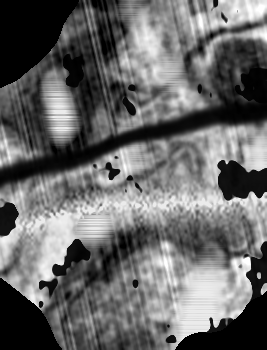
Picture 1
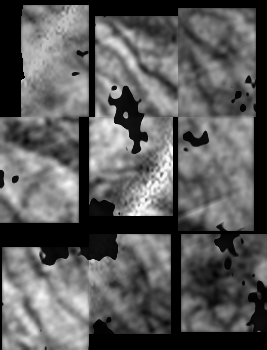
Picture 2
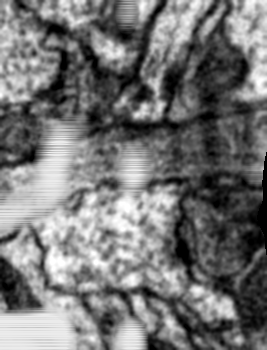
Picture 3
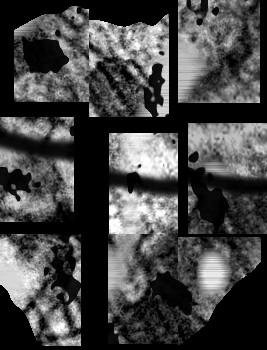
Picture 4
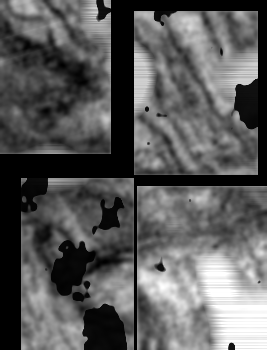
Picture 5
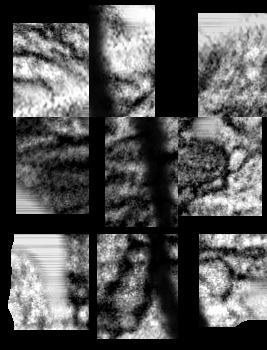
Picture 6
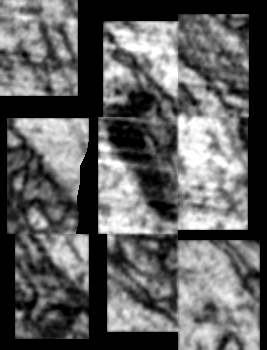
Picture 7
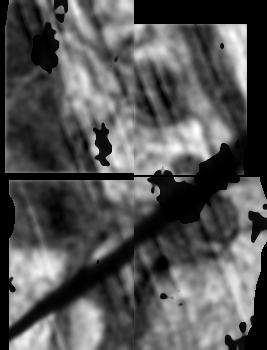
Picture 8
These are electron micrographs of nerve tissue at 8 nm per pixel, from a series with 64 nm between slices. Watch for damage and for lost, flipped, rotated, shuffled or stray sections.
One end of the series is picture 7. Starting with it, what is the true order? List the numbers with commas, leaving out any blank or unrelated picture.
7, 2, 5, 6, 3, 4, 8, 1

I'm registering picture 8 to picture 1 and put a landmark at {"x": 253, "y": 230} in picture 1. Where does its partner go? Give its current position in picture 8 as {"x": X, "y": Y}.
{"x": 232, "y": 204}

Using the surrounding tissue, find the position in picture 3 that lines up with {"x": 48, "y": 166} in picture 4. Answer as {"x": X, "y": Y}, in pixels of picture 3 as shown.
{"x": 100, "y": 293}

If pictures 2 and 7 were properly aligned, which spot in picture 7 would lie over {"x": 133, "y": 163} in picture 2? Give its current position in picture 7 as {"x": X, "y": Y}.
{"x": 111, "y": 115}

